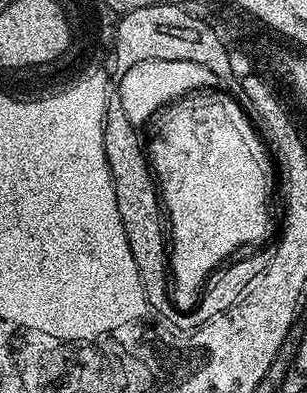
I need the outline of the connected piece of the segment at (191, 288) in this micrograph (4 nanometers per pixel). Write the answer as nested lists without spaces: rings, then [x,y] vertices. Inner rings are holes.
[[[212,88],[206,96],[189,96],[167,107],[155,123],[157,134],[146,146],[167,221],[168,218],[172,221],[170,297],[180,312],[191,310],[199,302],[210,275],[221,264],[227,263],[236,254],[235,250],[252,246],[268,234],[269,151],[235,98],[220,98],[218,91]]]

